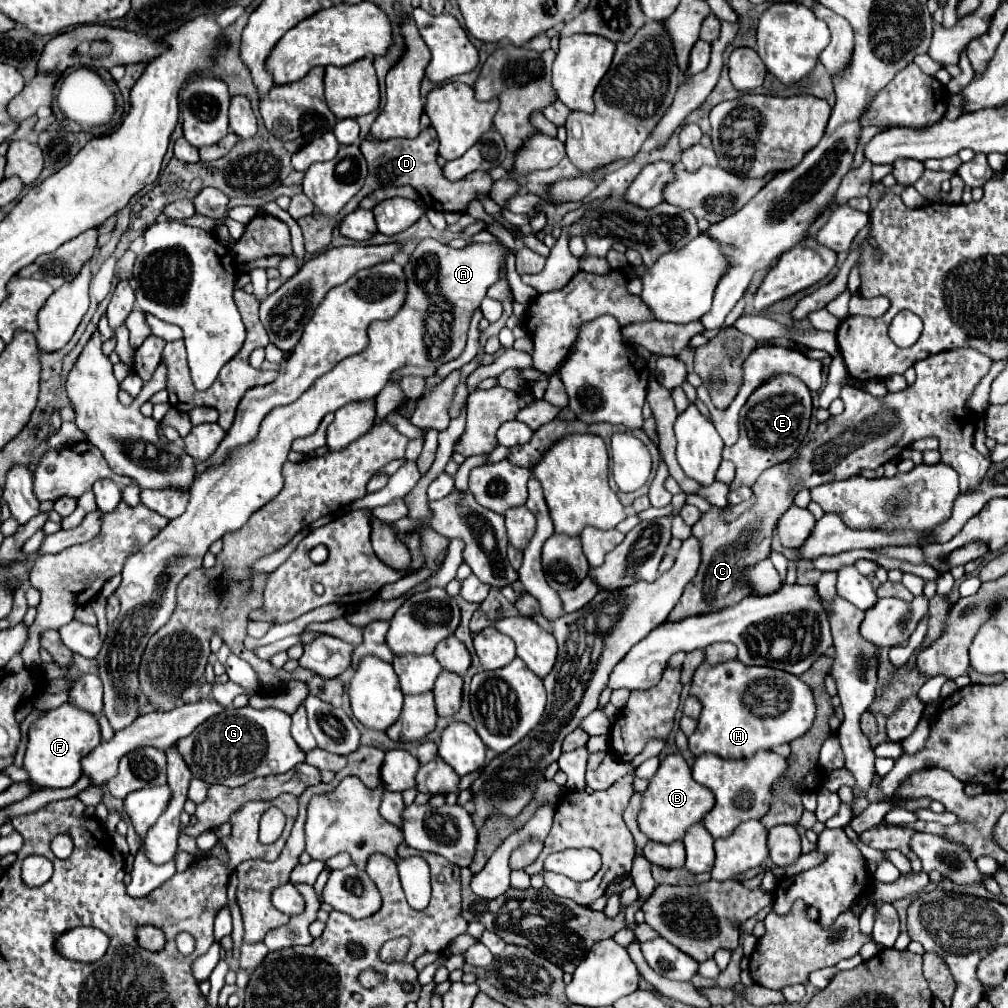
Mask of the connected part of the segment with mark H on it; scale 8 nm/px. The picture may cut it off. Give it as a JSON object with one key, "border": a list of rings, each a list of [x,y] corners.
{"border":[[[737,659],[715,667],[703,663],[693,675],[691,695],[703,703],[699,725],[689,737],[693,755],[715,753],[725,759],[751,757],[759,749],[791,743],[815,719],[815,699],[799,677],[771,667],[743,665]]]}

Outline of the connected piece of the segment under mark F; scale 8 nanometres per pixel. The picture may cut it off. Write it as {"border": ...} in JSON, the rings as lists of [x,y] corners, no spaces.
{"border":[[[63,703],[61,707],[41,715],[29,727],[29,745],[25,753],[23,767],[29,771],[31,783],[39,787],[71,787],[83,773],[81,773],[81,757],[91,753],[101,743],[101,729],[97,717],[77,709],[71,703]]]}

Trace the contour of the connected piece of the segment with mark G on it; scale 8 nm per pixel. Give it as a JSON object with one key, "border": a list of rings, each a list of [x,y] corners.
{"border":[[[227,707],[219,715],[207,719],[203,725],[199,725],[189,737],[177,741],[179,753],[187,761],[191,773],[209,785],[225,785],[225,787],[239,787],[245,785],[247,781],[255,777],[265,777],[265,775],[277,775],[277,773],[287,773],[295,765],[305,761],[305,753],[299,749],[299,745],[293,741],[291,733],[291,717],[279,709],[253,709],[253,707]]]}

